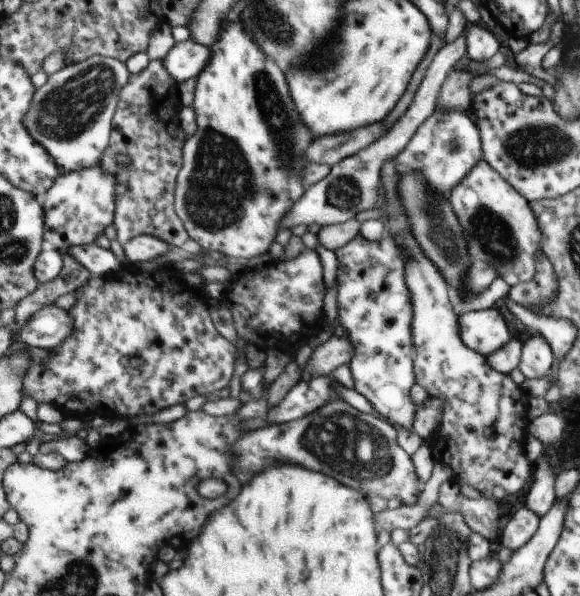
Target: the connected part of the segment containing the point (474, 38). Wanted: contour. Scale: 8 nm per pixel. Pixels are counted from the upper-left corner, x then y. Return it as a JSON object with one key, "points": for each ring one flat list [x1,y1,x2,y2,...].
{"points":[[468,22,464,29,466,33,467,57,474,61,490,59,505,43,500,43,494,33,481,22]]}

